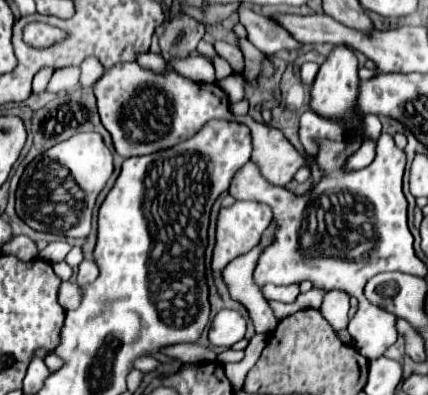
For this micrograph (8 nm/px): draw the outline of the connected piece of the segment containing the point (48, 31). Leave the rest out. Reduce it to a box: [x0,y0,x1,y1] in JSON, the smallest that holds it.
[29,22,64,48]

